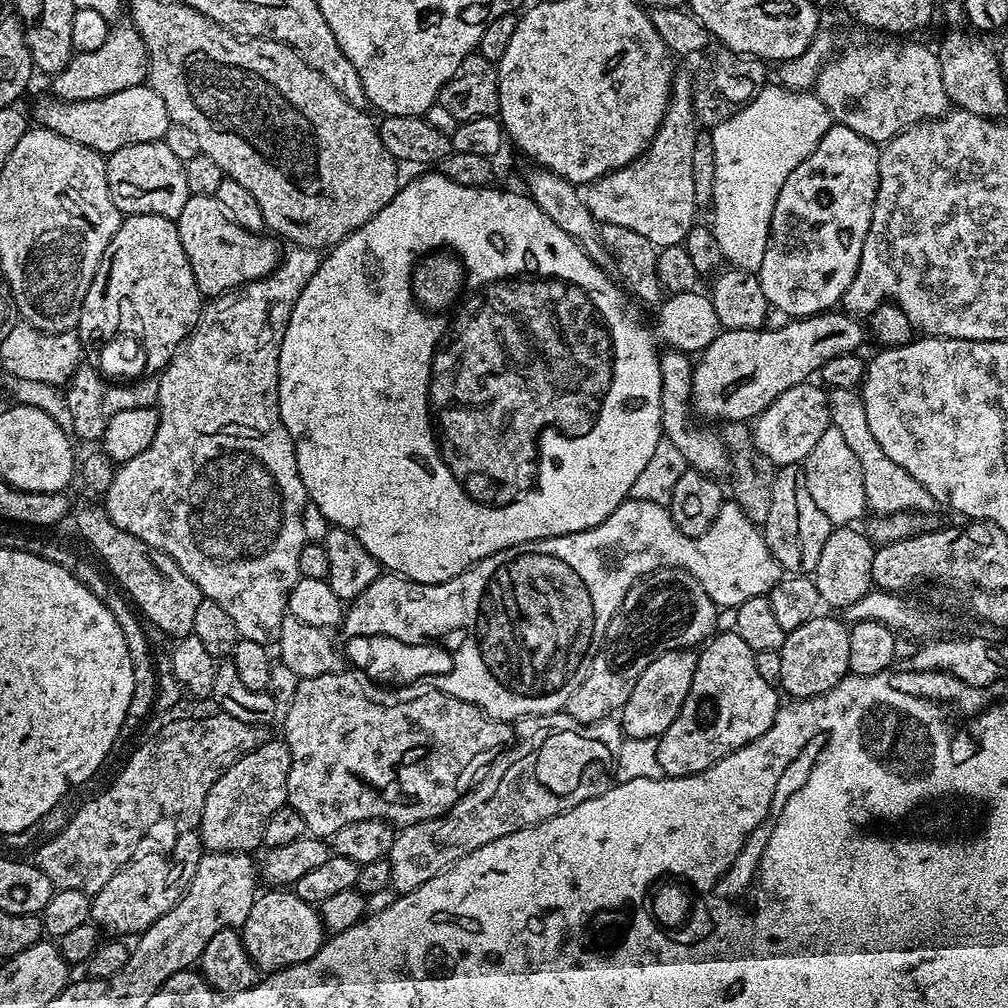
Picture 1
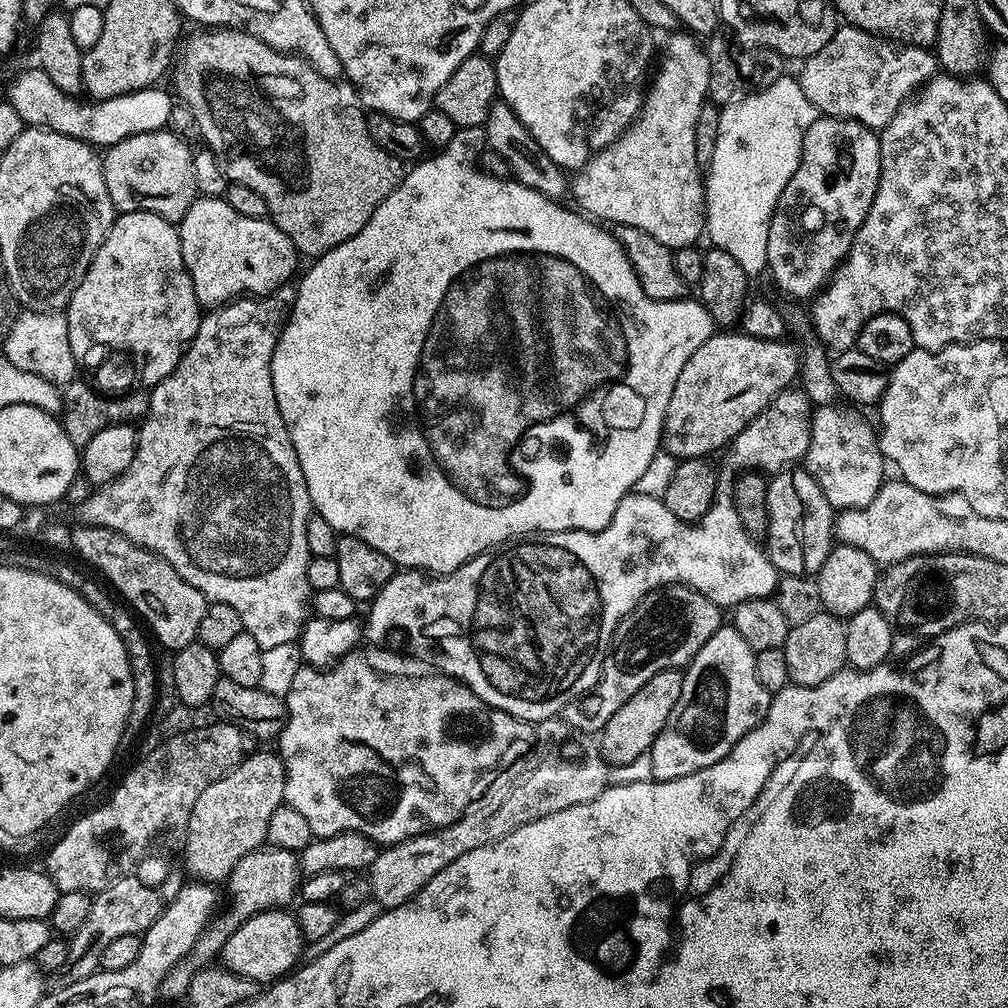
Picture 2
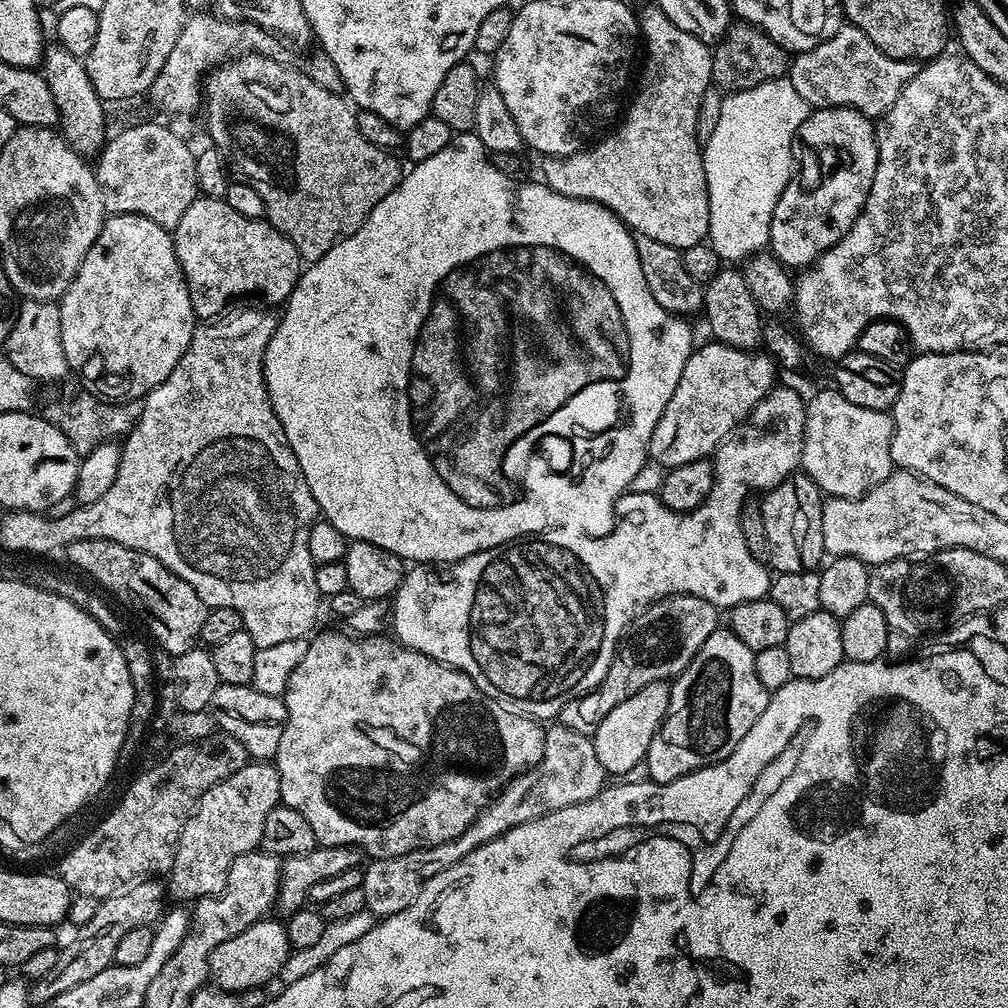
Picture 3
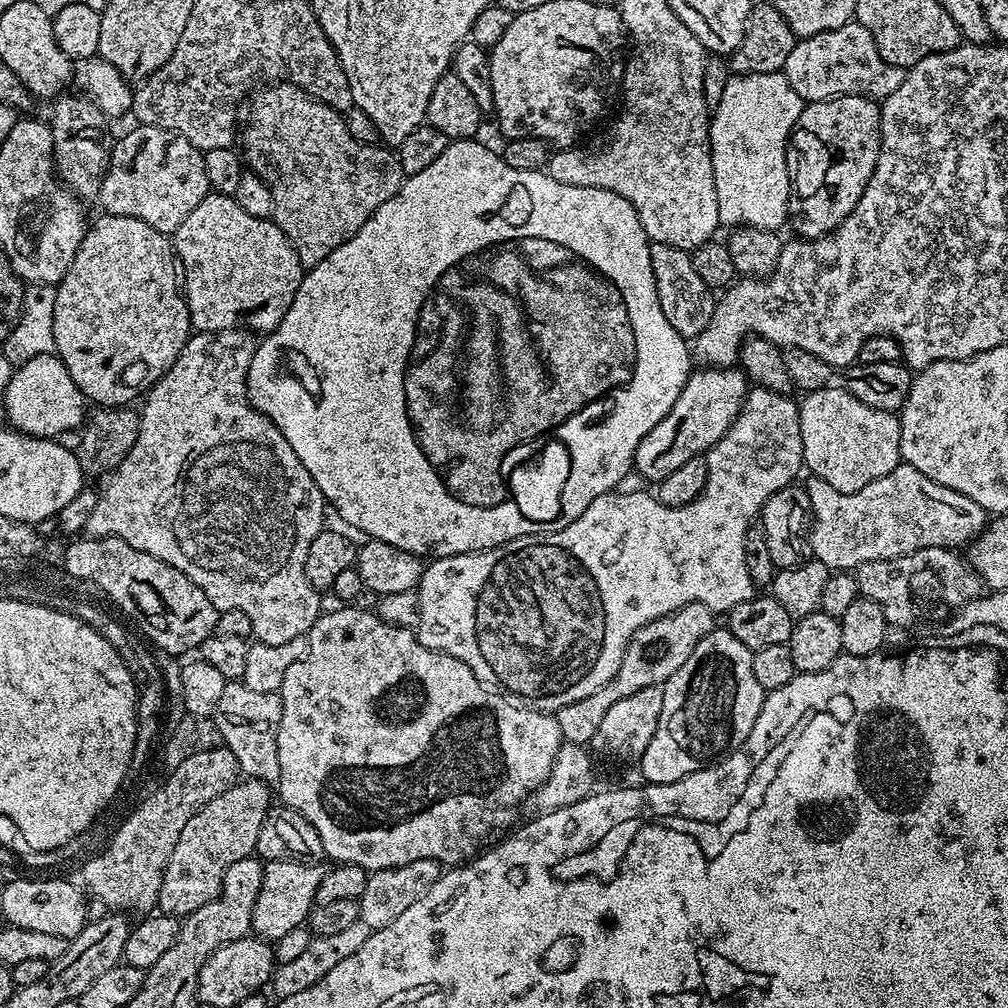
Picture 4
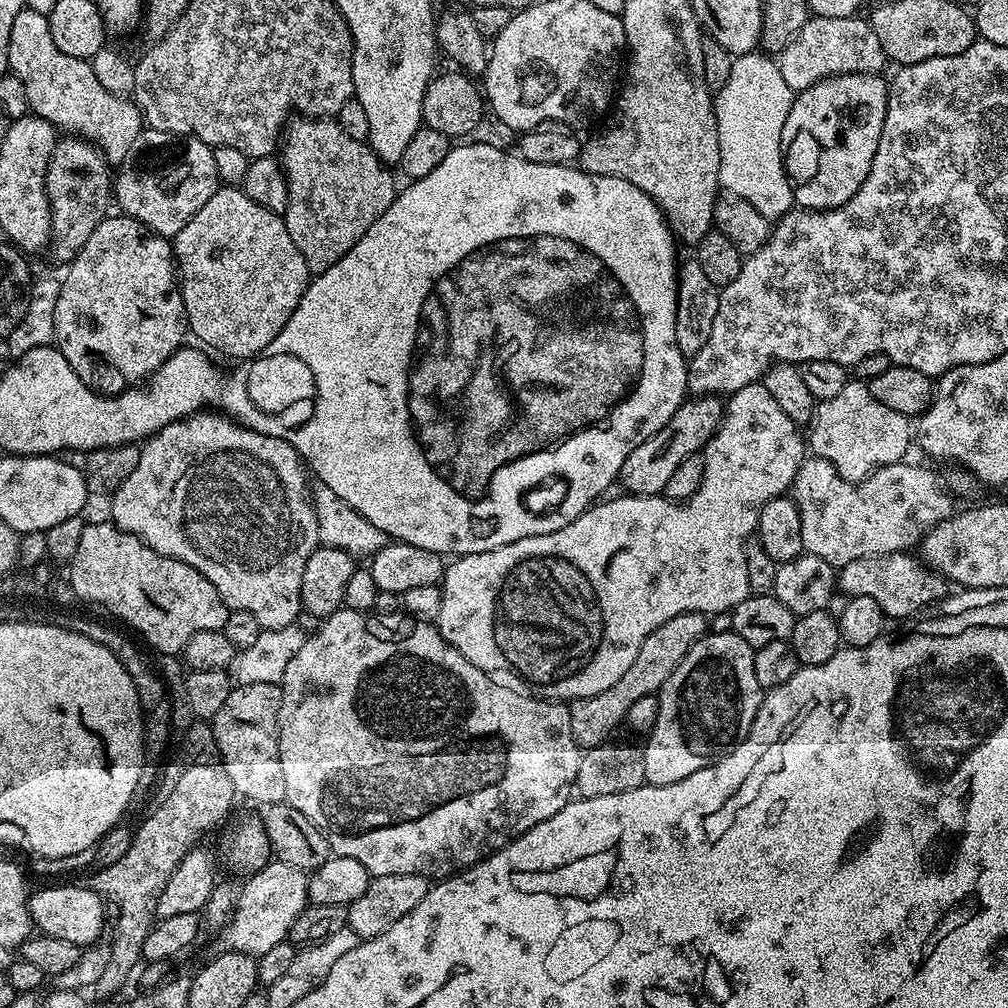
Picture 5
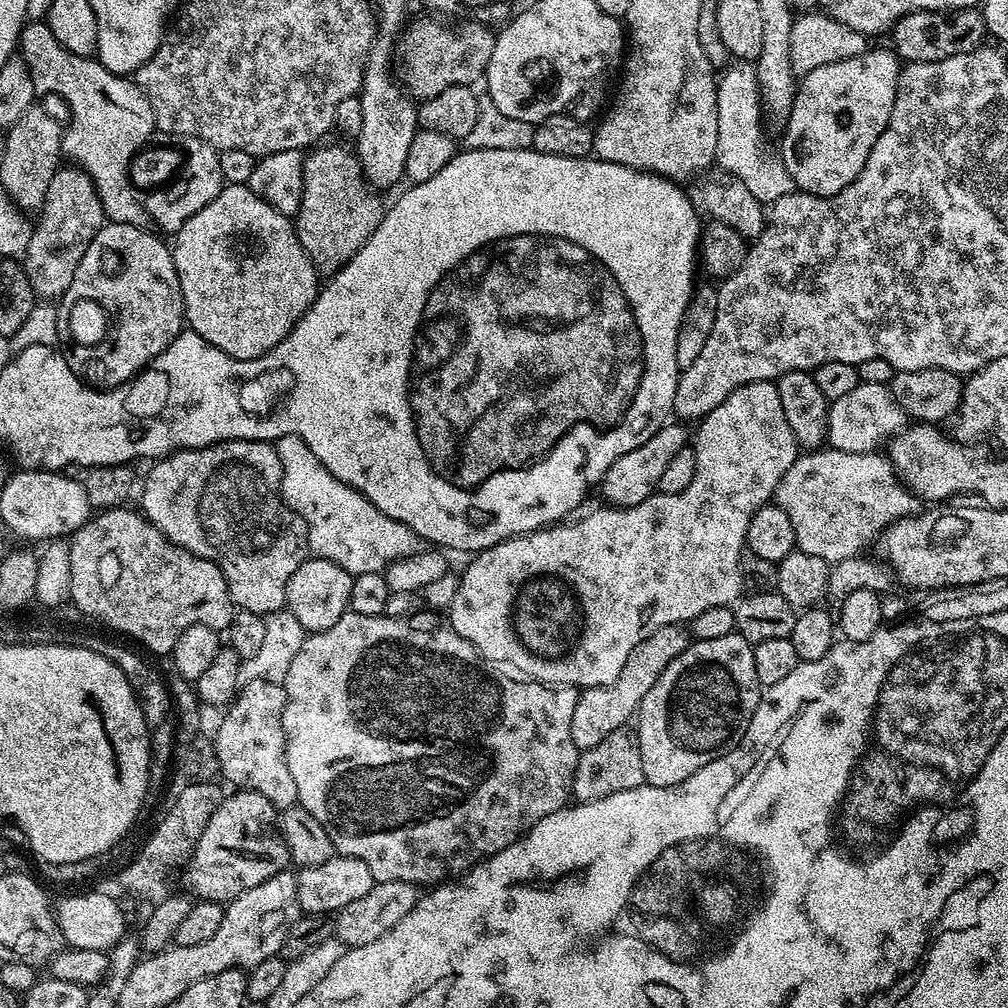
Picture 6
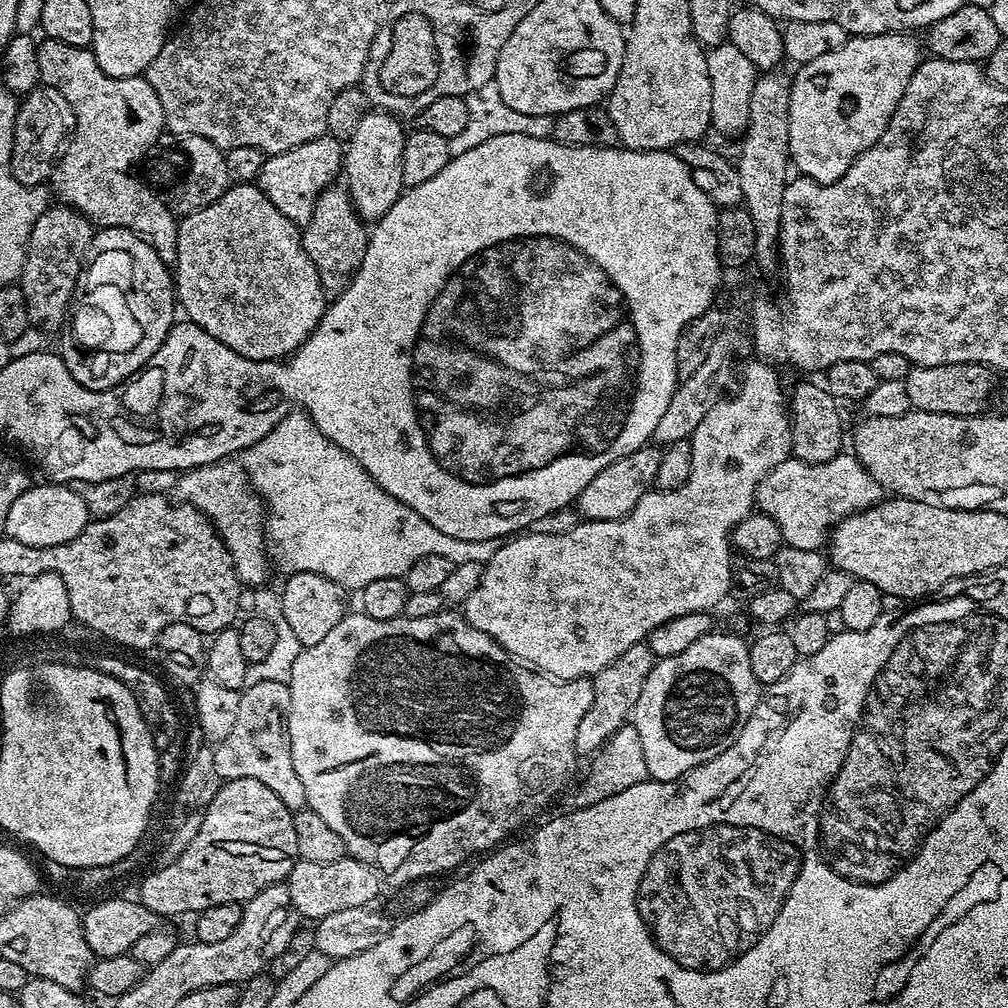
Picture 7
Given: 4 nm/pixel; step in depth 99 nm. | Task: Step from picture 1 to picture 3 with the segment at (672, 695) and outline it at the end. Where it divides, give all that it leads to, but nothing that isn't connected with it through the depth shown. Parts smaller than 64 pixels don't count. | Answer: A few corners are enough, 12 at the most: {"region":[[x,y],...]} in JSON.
{"region":[[650,682],[591,736],[615,778],[647,761],[672,686]]}

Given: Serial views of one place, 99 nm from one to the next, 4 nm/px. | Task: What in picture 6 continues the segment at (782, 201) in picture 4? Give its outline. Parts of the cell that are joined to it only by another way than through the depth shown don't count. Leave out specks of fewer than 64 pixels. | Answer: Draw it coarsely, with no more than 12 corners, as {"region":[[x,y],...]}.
{"region":[[755,67],[723,69],[716,159],[761,204],[793,191],[764,145]]}

